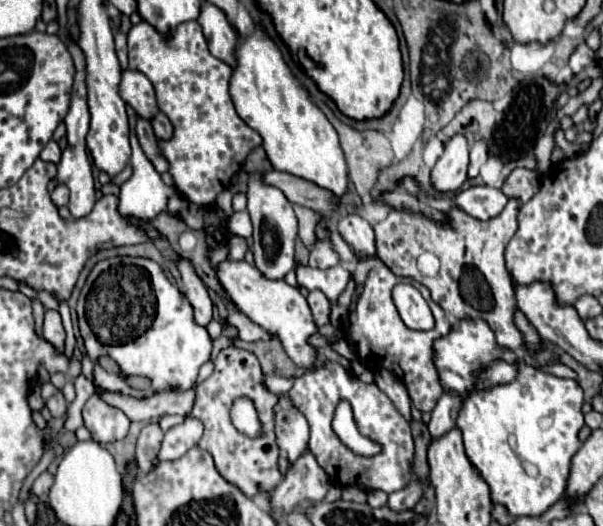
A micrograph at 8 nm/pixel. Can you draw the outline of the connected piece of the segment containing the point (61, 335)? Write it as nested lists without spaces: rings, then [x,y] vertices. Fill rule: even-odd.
[[[45,310],[45,324],[43,324],[43,336],[49,340],[57,352],[63,352],[65,348],[65,330],[61,324],[61,316],[57,310]]]

